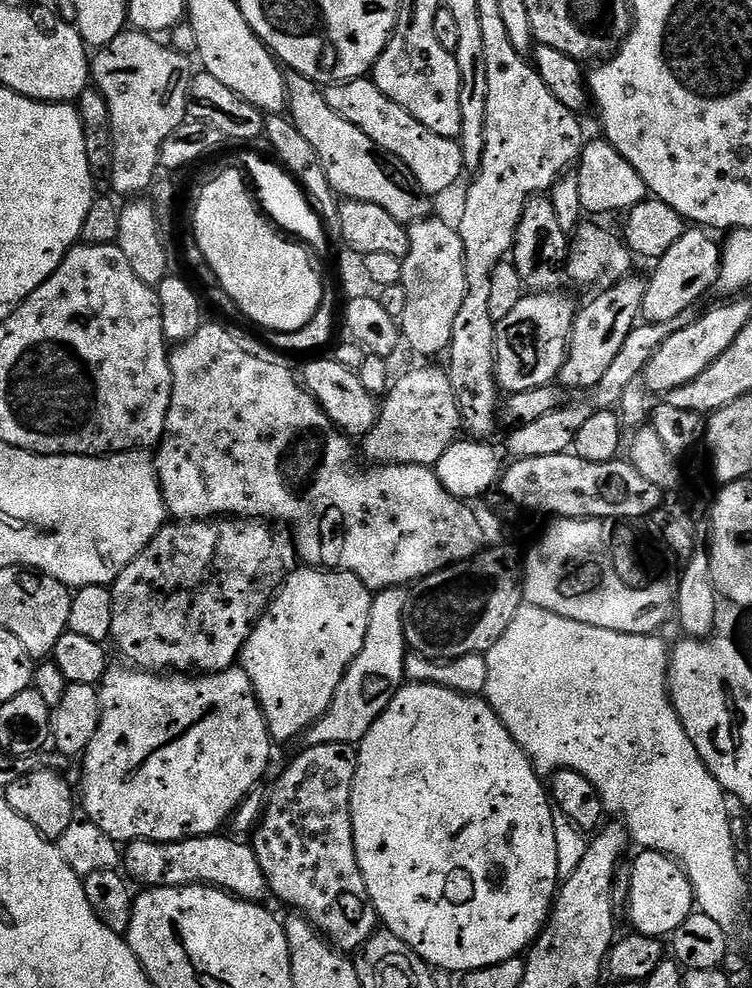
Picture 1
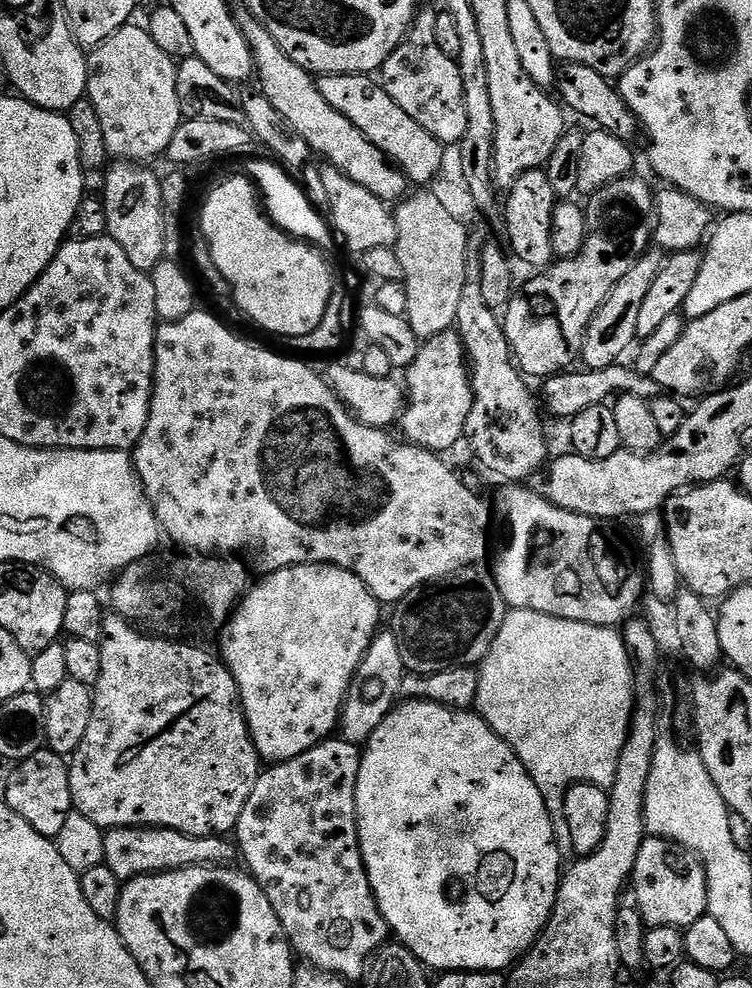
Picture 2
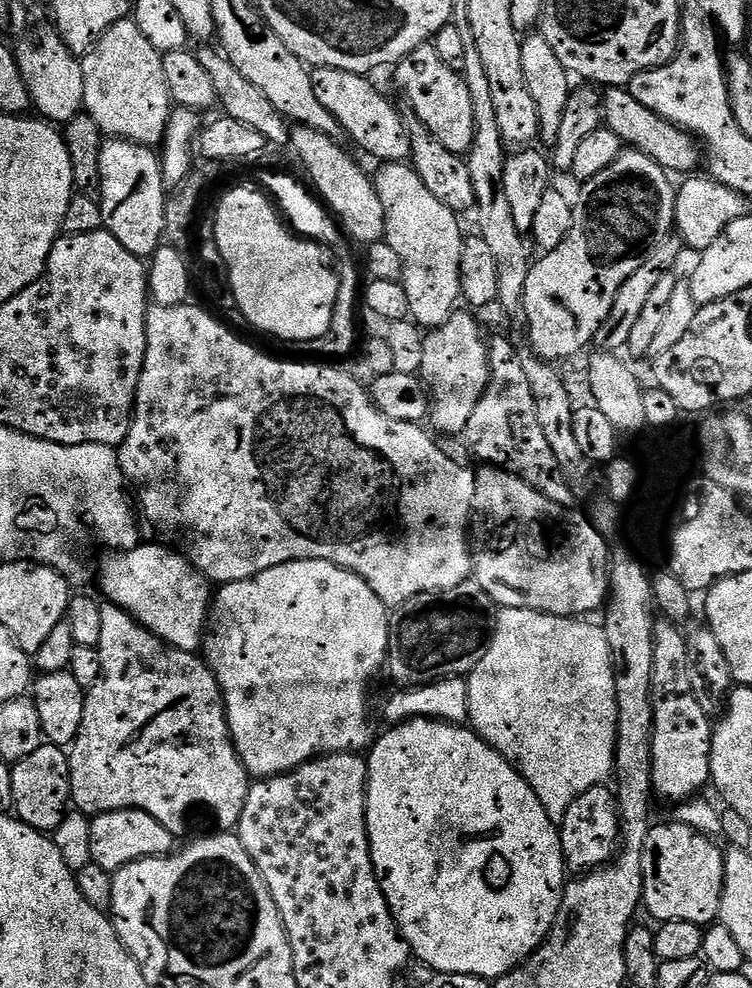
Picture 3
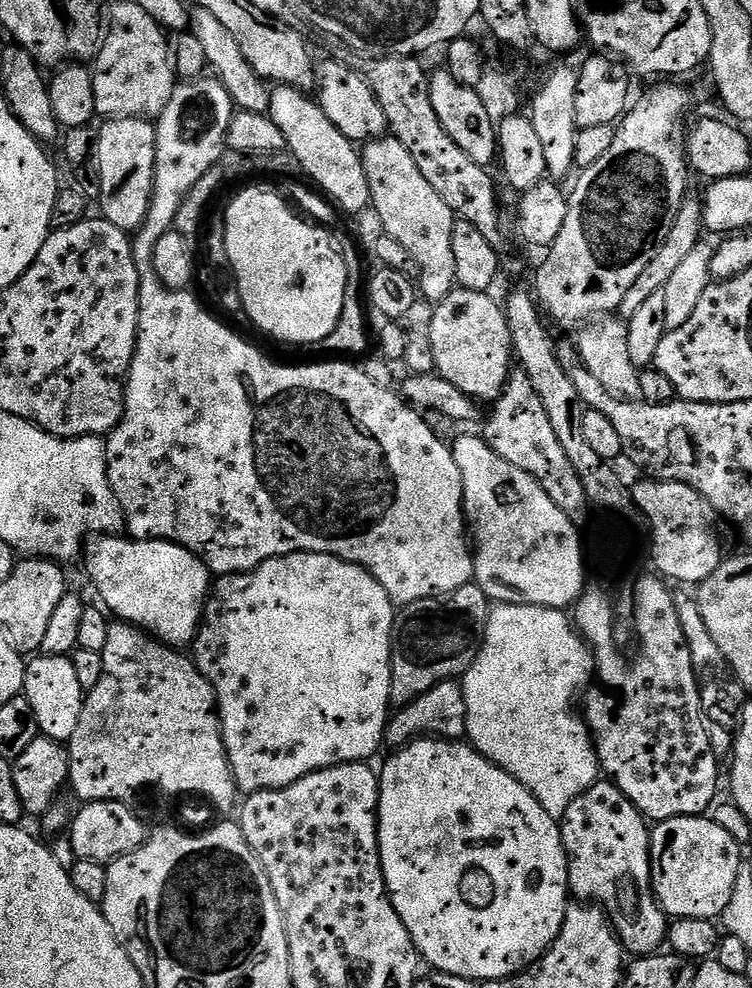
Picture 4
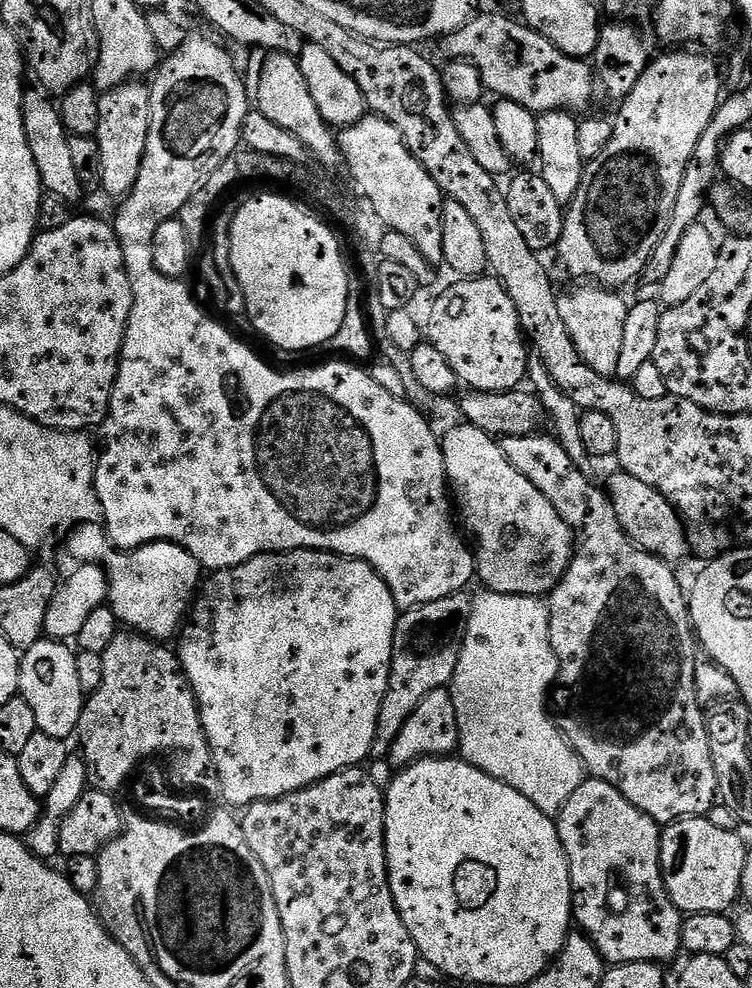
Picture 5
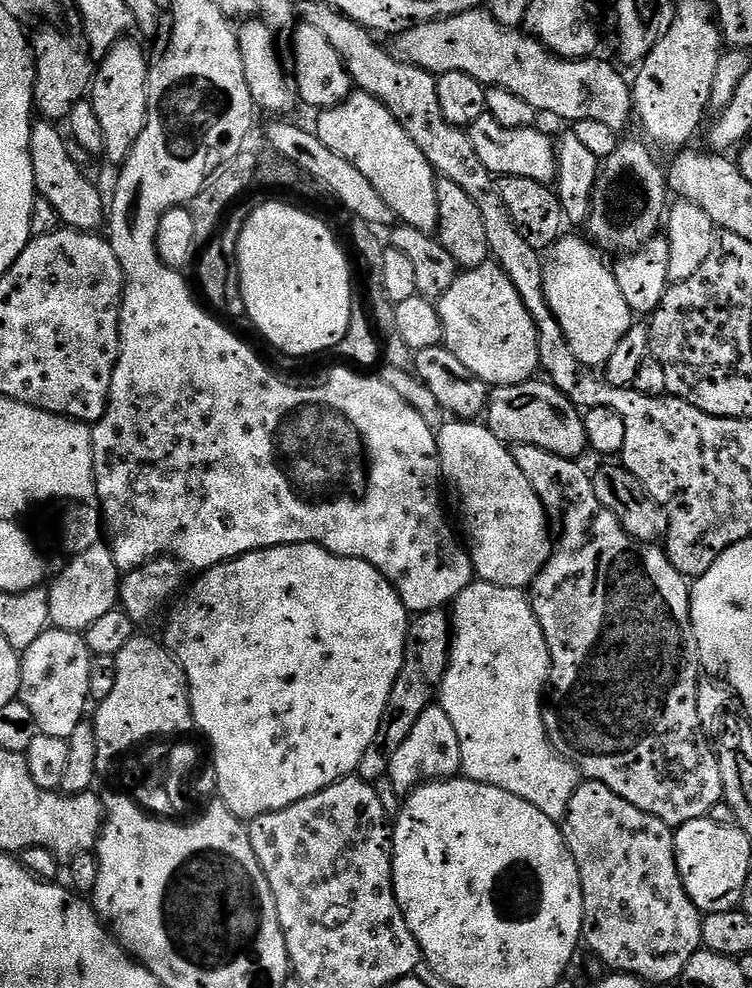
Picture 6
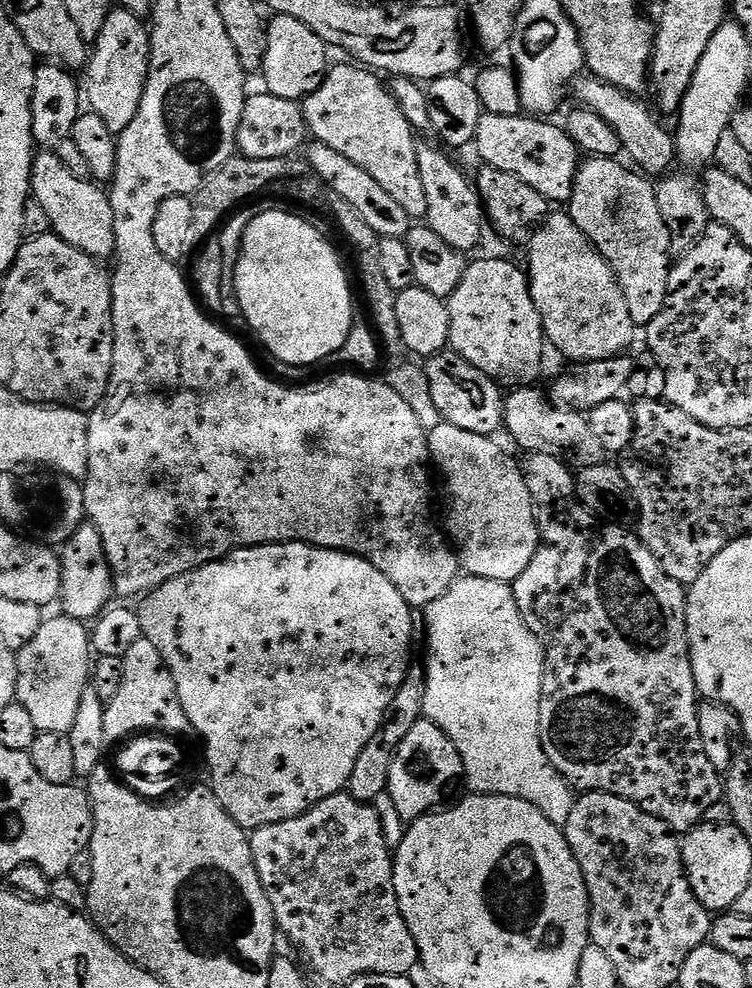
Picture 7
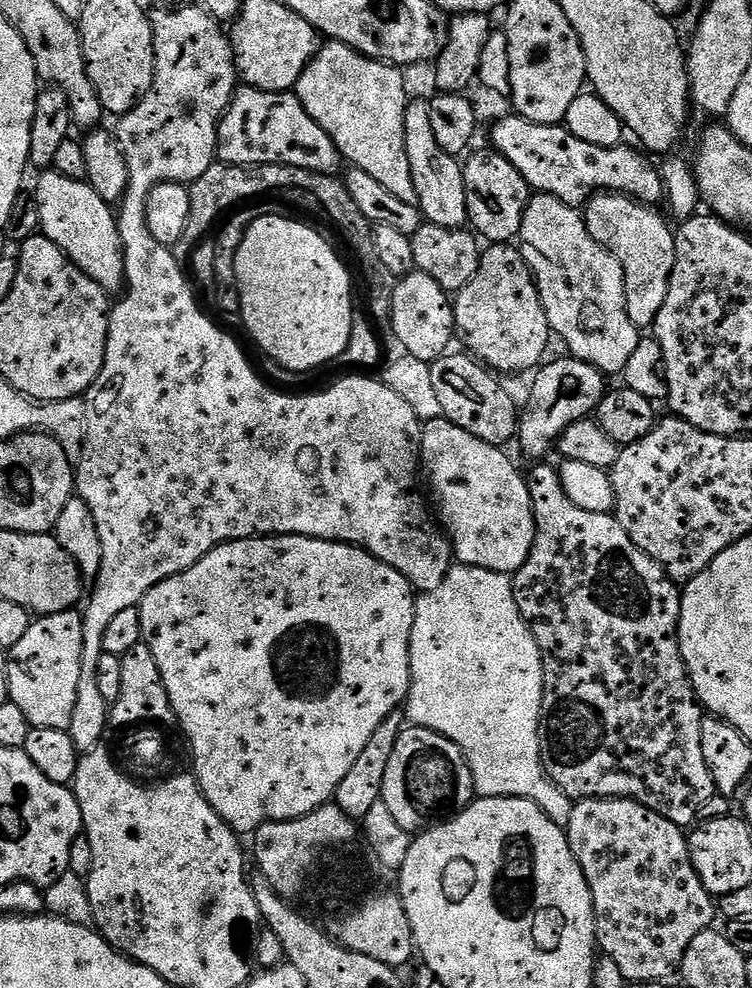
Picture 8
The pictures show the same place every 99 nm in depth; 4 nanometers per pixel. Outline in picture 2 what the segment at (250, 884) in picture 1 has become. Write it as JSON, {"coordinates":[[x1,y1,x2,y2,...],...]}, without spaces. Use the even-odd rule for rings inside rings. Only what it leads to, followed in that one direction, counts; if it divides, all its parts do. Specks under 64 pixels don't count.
{"coordinates":[[110,828,104,832,104,848,103,865,112,870,121,882,199,864,228,866,238,856,235,843,224,836,187,836,169,828]]}

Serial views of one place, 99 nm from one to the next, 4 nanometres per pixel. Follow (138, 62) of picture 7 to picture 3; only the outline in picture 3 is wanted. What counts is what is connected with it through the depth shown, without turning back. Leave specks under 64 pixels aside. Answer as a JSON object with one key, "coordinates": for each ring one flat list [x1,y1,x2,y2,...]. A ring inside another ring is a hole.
{"coordinates":[[121,138,105,139,100,151,100,190,103,231,114,234,130,254,151,258,164,235,166,181,155,147]]}

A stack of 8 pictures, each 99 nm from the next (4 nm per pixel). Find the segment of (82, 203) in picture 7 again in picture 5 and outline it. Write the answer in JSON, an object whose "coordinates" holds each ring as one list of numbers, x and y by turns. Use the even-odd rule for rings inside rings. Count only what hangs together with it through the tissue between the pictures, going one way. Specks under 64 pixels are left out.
{"coordinates":[[28,90,24,94,24,129,30,154,34,154,34,162,38,166,40,187,44,192,58,194,58,198,76,202,80,195,85,195,86,189,78,178,78,170,74,170,74,158,70,158,72,136,62,122,59,107,53,97,40,90,35,91]]}

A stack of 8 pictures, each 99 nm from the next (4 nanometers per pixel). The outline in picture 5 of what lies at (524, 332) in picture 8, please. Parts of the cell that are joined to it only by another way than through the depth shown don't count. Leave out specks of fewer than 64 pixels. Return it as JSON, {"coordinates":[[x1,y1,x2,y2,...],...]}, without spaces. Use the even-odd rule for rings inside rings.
{"coordinates":[[485,274,475,278,460,278,455,281,432,304,432,313,426,320,426,336,430,343,450,362,457,381,473,392,511,392,525,383,528,374,529,345,524,329,520,327,518,310,510,302,510,294,500,285,500,281]]}

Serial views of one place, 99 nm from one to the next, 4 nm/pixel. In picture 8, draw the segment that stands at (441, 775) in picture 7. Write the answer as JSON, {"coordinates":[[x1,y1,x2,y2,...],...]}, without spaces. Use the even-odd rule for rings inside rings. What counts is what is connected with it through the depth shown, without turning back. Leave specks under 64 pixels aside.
{"coordinates":[[405,727,404,731,400,733,398,742,394,742,394,755,386,765,382,797,386,810,390,810,390,814,394,814,394,822,398,822,398,826,402,826,402,830,406,830,410,834,419,834,425,828,431,828,433,824,450,820,462,810,466,810,476,795,477,790,468,759,465,758,464,751,453,740,429,728]]}

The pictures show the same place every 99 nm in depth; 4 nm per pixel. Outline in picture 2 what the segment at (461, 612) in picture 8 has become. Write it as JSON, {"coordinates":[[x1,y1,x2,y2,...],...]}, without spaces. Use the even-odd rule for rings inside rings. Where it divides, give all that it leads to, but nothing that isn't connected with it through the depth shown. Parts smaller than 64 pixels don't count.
{"coordinates":[[513,608,504,617,502,626,498,630,490,650,478,665,478,671,480,681,478,682,478,694,476,695,476,703,474,705,475,711,511,746,514,754,518,754,518,758,522,762,522,766,526,766,534,786,538,786,538,794,542,794,542,802,546,802,546,810,550,810,550,818,556,827,556,841,561,853,571,853,570,830,564,823,564,799,568,789,574,784,593,784,605,790,611,789,616,777,616,771,618,770,618,758,622,754,622,746,626,742,628,727,632,721,632,710,634,707,634,661,627,646,624,644,623,635,616,628,599,628,598,626,590,626,582,622,554,618,550,614,542,614,529,608]]}

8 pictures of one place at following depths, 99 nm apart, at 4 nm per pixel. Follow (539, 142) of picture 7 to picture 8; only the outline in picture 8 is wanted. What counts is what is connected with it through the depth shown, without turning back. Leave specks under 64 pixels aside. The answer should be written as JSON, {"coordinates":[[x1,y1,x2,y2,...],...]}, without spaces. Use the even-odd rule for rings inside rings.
{"coordinates":[[509,114,493,126,491,147,500,152,502,158,506,158,506,162,510,162,510,166,514,166,518,174,522,174,522,178,526,178,533,193,552,195,564,204,569,204,571,208,579,209,598,192,621,192,623,196,630,196,649,206,659,205,665,199,660,168,656,164,652,165,643,151,635,152,634,149,628,148,629,146,618,148,590,146,590,142,574,138,574,134,570,134,567,128,559,124,535,124,521,116]]}

